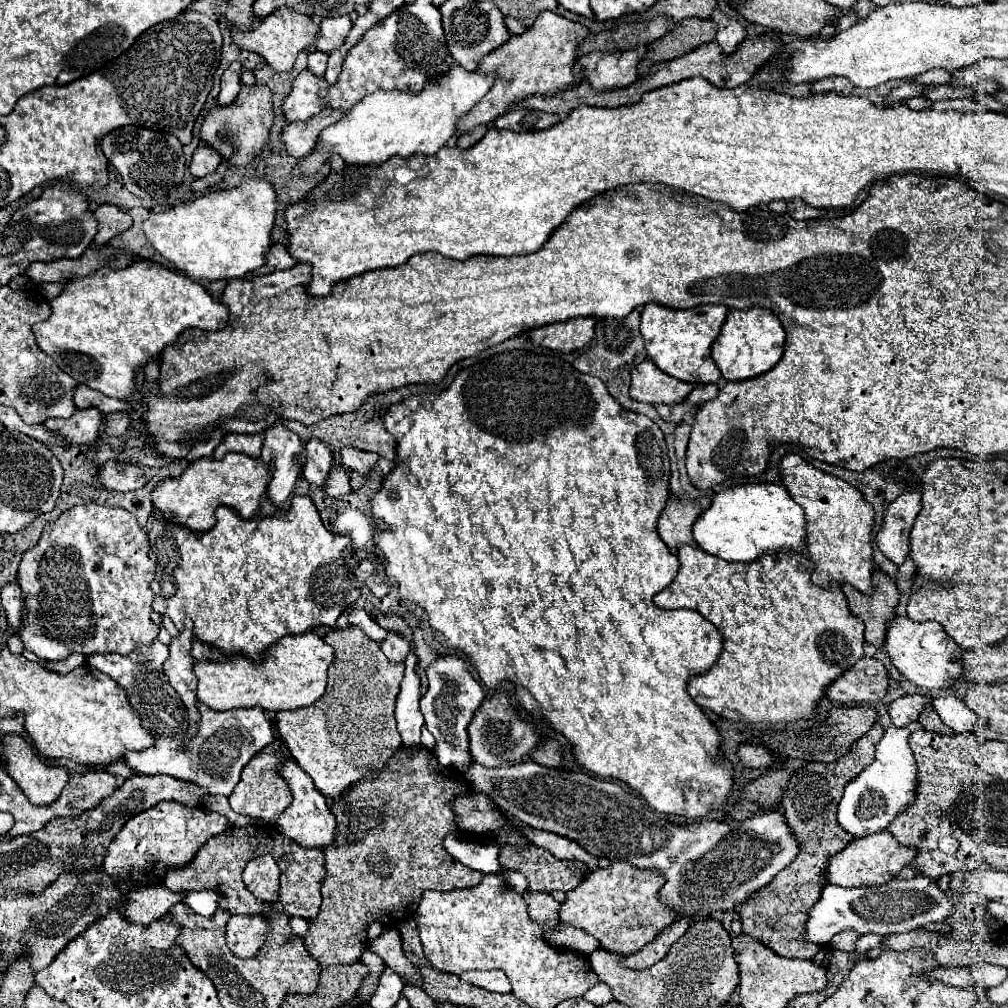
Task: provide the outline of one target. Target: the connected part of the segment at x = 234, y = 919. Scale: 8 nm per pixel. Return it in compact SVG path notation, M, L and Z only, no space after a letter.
M232 915L226 925L226 941L236 957L254 957L268 939L268 933L268 921L258 915Z

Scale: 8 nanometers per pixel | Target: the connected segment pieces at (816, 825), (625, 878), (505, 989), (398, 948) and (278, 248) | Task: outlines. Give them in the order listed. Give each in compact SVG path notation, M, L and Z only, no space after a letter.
M876 723L846 757L840 757L834 763L808 763L794 771L788 783L782 807L792 835L796 837L796 841L800 841L798 855L784 871L780 871L772 879L770 885L766 885L740 909L742 933L748 933L748 937L760 941L780 957L812 959L820 949L828 949L828 945L804 941L804 921L808 921L808 909L812 909L812 905L820 899L820 889L824 889L826 885L824 873L828 859L850 845L850 841L854 841L854 837L848 837L844 829L840 829L840 823L836 821L836 807L840 797L844 795L848 781L852 781L872 763L876 745L882 735L884 727Z
M616 861L610 867L592 871L576 889L566 893L566 901L560 903L560 921L590 933L598 939L600 947L610 953L636 953L676 917L672 909L666 909L658 901L662 885L664 877L660 877L660 873L636 869L626 861Z
M464 971L460 975L464 981L476 985L476 987L484 987L486 991L494 991L494 993L510 993L510 981L506 977L504 971Z
M384 927L382 935L378 939L374 939L368 945L368 949L374 951L376 955L380 955L386 961L386 965L392 967L396 973L400 973L408 981L420 985L420 973L416 973L414 965L404 957L400 933L398 933L396 927Z
M274 243L266 255L266 265L258 271L254 271L254 275L268 275L274 271L282 271L282 269L292 269L298 261L288 253L288 249L280 243Z

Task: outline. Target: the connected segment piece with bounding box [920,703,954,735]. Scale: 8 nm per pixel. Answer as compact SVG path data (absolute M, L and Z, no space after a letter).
M926 703L926 705L924 705L924 711L920 713L920 725L922 725L926 731L936 731L936 733L940 733L940 735L954 735L954 731L942 723L942 719L940 719L940 715L936 713L936 709L934 709L932 703Z

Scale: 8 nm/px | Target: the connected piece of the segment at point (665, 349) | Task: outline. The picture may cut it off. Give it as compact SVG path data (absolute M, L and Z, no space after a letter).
M648 303L642 311L642 323L640 331L644 337L644 345L648 351L648 357L654 361L654 365L664 371L670 377L676 377L680 381L688 383L718 383L722 373L718 371L712 355L710 345L720 333L720 327L726 319L728 307L724 305L698 305L692 309L670 309L656 303Z

